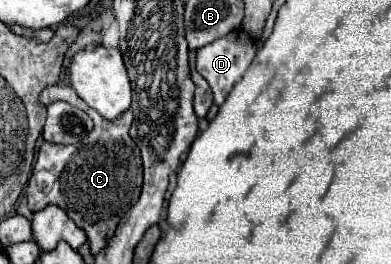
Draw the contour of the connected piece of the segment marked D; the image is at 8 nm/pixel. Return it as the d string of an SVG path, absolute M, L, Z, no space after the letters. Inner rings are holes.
M235 30L207 46L203 46L197 52L197 72L209 82L211 90L213 90L213 102L217 106L221 106L225 102L225 98L229 96L229 92L233 90L233 86L243 78L243 72L249 68L249 64L255 58L255 42L251 36L243 34L243 30Z

